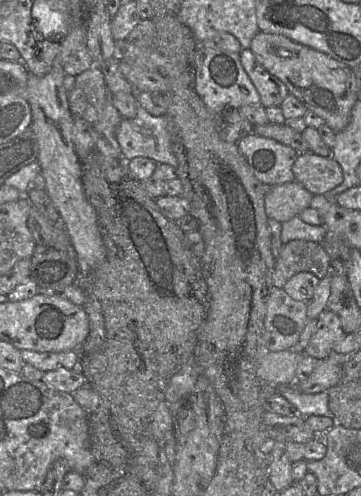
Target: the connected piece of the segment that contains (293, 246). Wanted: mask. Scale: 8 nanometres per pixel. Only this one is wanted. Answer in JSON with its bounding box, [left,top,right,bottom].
[273,240,331,289]

